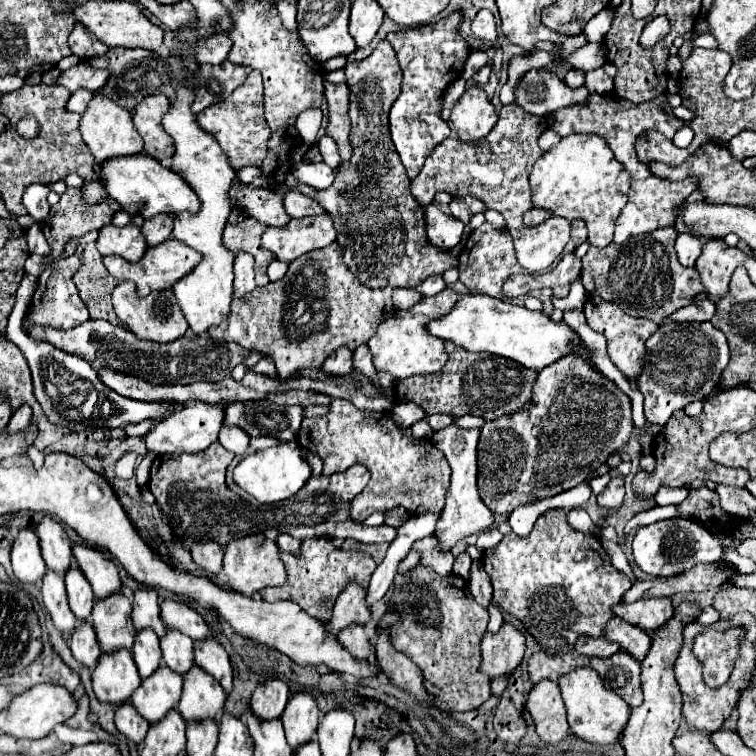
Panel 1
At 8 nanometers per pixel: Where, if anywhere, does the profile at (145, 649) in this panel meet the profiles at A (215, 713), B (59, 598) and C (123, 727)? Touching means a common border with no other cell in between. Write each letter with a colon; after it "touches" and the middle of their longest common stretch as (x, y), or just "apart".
A: apart
B: apart
C: apart

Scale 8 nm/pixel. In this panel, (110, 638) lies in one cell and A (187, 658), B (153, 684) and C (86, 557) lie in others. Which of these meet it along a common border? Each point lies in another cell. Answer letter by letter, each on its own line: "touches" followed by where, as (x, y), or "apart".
A: apart
B: apart
C: touches (108, 597)

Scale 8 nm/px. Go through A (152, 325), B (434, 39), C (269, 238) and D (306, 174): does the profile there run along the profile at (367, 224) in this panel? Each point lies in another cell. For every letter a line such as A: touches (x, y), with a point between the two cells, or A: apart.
A: apart
B: touches (390, 109)
C: touches (333, 224)
D: touches (309, 184)

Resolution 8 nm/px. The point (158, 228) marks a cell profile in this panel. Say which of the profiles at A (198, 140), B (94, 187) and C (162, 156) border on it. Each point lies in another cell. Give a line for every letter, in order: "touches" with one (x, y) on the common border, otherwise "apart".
A: touches (173, 227)
B: apart
C: apart

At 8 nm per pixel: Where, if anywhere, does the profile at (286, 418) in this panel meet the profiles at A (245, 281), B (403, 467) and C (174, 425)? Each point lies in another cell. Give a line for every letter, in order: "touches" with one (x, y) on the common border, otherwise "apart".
A: apart
B: touches (298, 429)
C: touches (223, 414)

